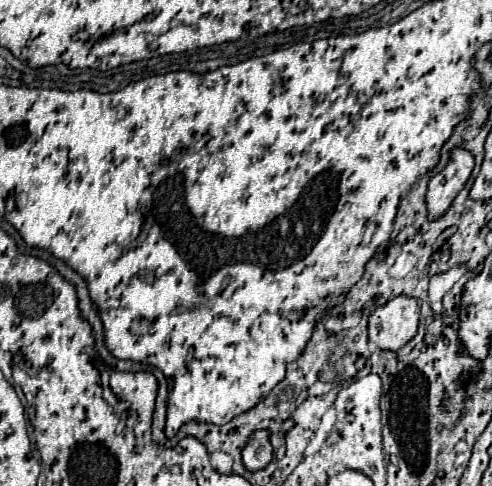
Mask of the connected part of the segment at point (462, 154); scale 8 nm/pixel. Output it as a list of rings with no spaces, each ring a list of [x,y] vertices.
[[[453,148],[447,166],[441,172],[437,172],[427,184],[425,200],[431,220],[441,216],[449,208],[455,194],[465,186],[471,170],[473,156],[465,148]]]

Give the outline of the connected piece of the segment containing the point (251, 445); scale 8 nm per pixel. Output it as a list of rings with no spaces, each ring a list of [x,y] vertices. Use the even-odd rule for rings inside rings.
[[[257,430],[249,436],[247,444],[241,450],[243,454],[243,464],[249,470],[257,470],[263,468],[265,464],[269,464],[269,460],[273,458],[273,448],[269,442],[269,430]]]

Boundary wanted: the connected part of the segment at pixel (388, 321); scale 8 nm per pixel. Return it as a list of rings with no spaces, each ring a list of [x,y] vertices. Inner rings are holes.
[[[395,296],[385,306],[377,306],[369,316],[369,340],[383,350],[397,350],[409,342],[419,324],[417,300]]]

